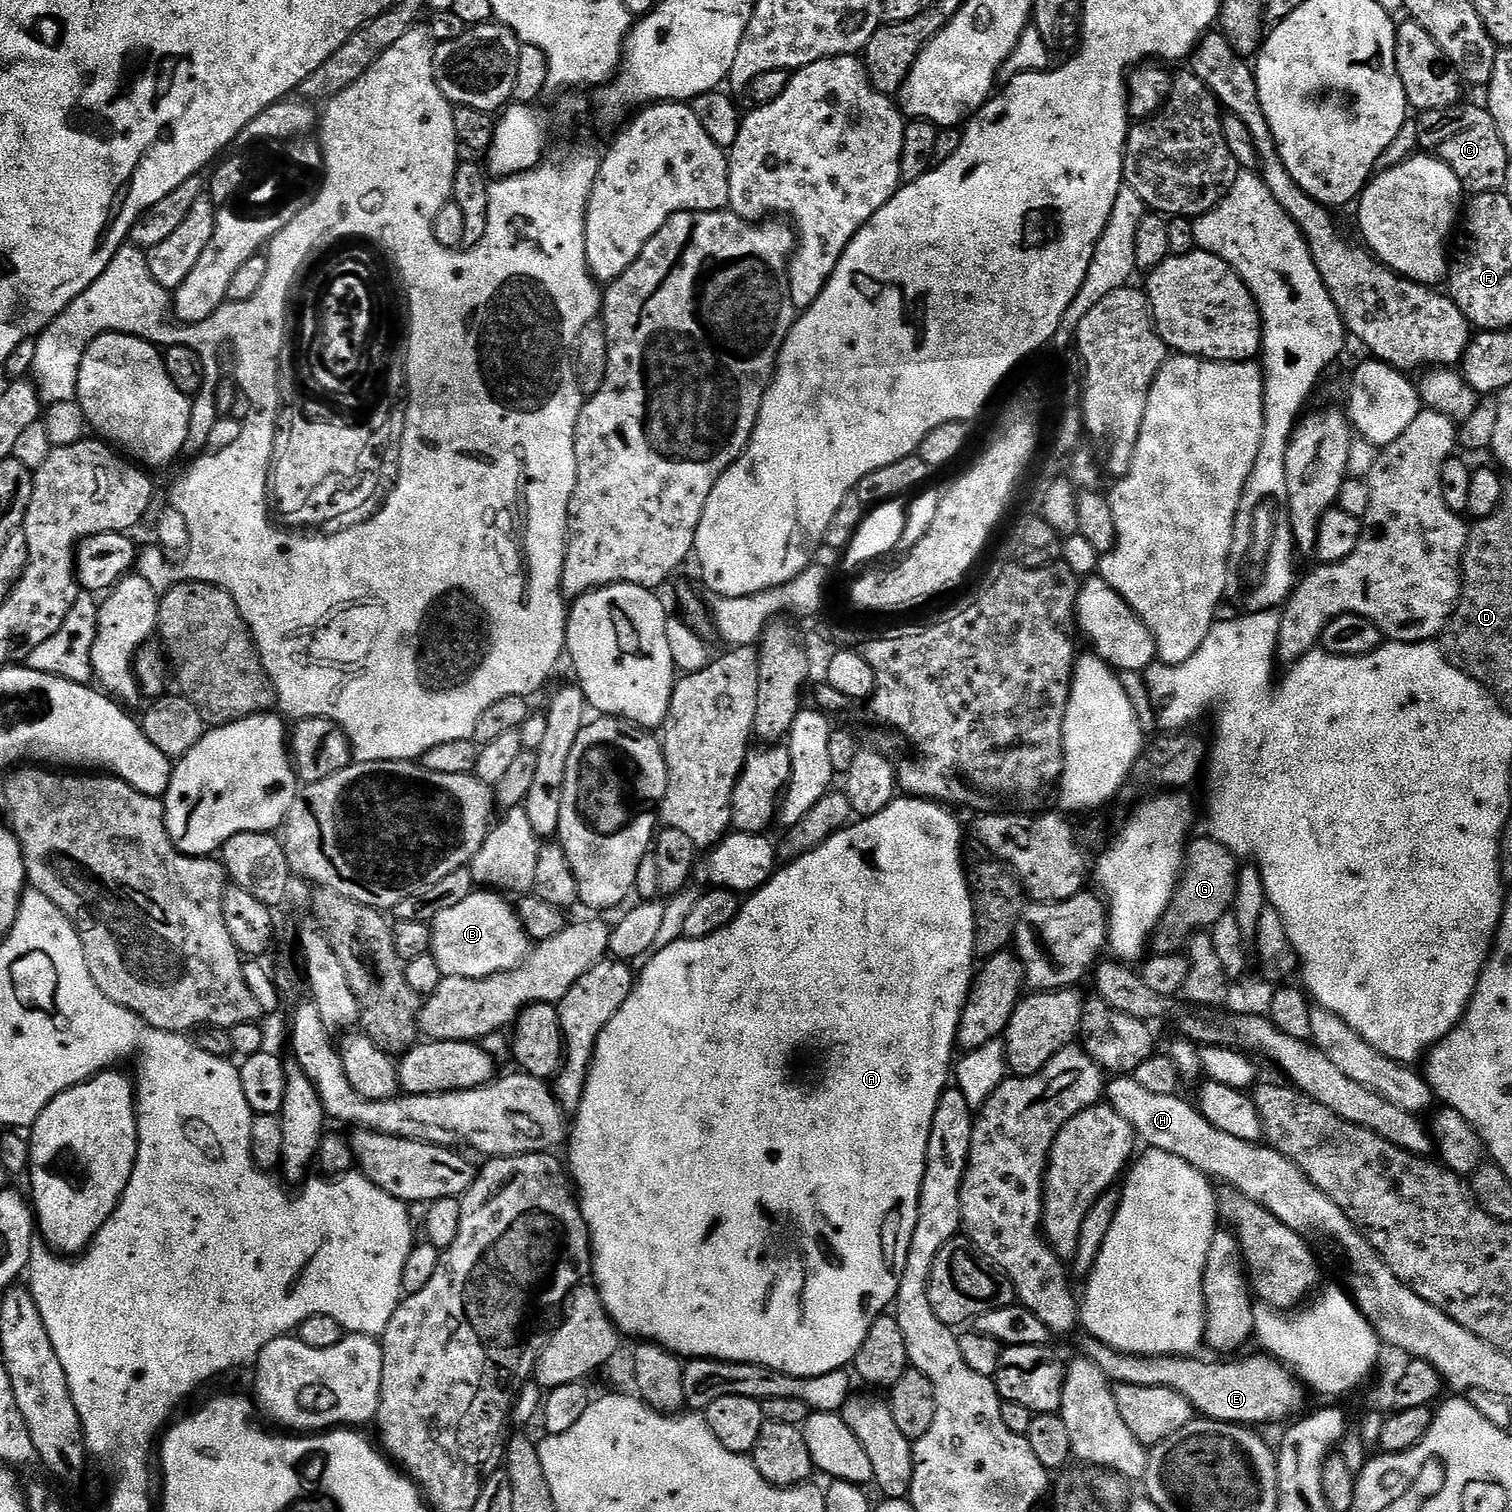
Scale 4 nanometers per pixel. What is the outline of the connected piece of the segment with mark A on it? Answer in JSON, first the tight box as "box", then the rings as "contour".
{"box":[566,798,978,1376],"contour":[[[897,798],[890,806],[886,806],[886,810],[857,819],[847,828],[835,832],[825,844],[818,846],[810,854],[785,863],[784,869],[781,867],[776,870],[764,885],[741,903],[740,914],[734,922],[730,922],[730,926],[718,930],[718,934],[705,940],[681,938],[661,952],[652,952],[652,961],[635,977],[630,998],[622,1002],[618,1014],[614,1014],[614,1018],[610,1018],[610,1022],[602,1030],[588,1071],[580,1109],[574,1113],[570,1139],[566,1144],[566,1164],[578,1193],[580,1209],[588,1227],[588,1237],[592,1239],[591,1275],[610,1318],[625,1337],[637,1336],[637,1341],[661,1344],[667,1352],[681,1358],[761,1364],[791,1376],[821,1376],[847,1369],[855,1361],[872,1323],[893,1307],[898,1286],[902,1282],[902,1270],[906,1270],[910,1238],[918,1222],[920,1187],[926,1166],[926,1146],[930,1142],[930,1126],[934,1122],[934,1110],[940,1096],[949,1087],[950,1077],[954,1072],[952,1051],[957,1051],[958,1048],[958,1022],[962,1018],[968,991],[972,989],[974,969],[978,964],[974,906],[968,892],[966,864],[965,861],[960,861],[960,824],[948,812],[951,811],[944,804],[933,803],[929,799]]]}

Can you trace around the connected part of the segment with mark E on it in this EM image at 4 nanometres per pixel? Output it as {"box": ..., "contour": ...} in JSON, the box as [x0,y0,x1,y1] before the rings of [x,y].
{"box":[1079,1335,1305,1426],"contour":[[[1085,1335],[1083,1339],[1079,1350],[1082,1356],[1094,1366],[1100,1367],[1102,1374],[1107,1376],[1113,1385],[1169,1388],[1182,1394],[1182,1398],[1190,1402],[1193,1413],[1199,1414],[1205,1420],[1241,1426],[1260,1426],[1256,1424],[1276,1424],[1279,1420],[1288,1422],[1305,1411],[1305,1385],[1301,1384],[1280,1361],[1266,1354],[1248,1356],[1237,1364],[1203,1364],[1202,1361],[1196,1360],[1200,1358],[1130,1356],[1125,1352],[1114,1351],[1092,1336]]]}

